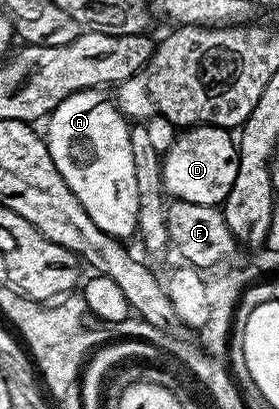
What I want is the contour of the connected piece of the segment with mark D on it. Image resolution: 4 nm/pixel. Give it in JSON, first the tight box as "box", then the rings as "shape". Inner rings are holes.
{"box":[161,125,238,206],"shape":[[[195,125],[183,128],[175,136],[172,147],[161,158],[161,162],[162,187],[171,198],[221,206],[228,191],[232,191],[232,183],[236,183],[238,146],[227,130],[215,125]]]}

